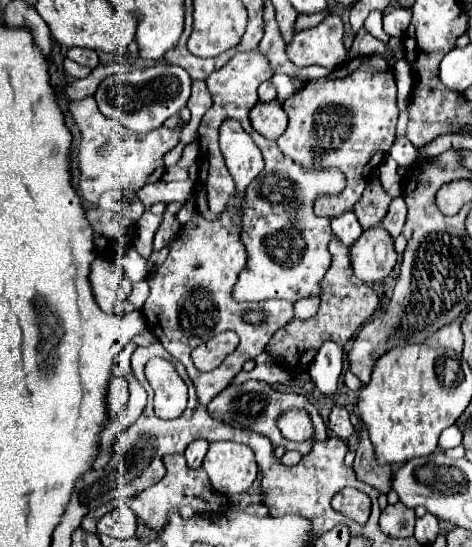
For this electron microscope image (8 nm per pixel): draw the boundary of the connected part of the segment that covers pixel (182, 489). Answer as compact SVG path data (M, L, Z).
M166 455L164 459L166 463L166 477L162 481L158 481L154 487L148 487L146 491L142 491L142 495L136 495L128 501L128 505L132 507L132 511L154 531L158 531L164 521L166 521L166 513L170 509L178 509L184 505L190 505L196 513L214 513L220 515L227 507L228 499L224 495L217 493L212 489L208 475L204 469L188 469L184 455Z

